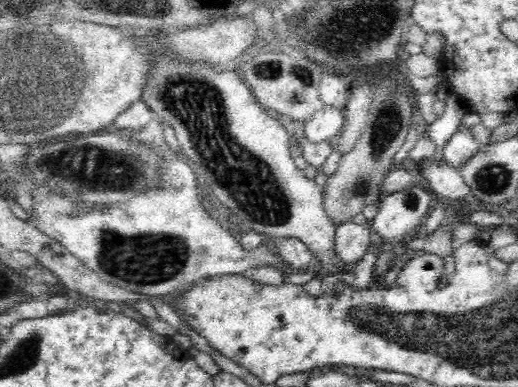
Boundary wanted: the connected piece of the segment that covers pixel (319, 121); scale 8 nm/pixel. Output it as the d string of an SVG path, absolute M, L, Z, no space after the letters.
M323 105L304 125L304 135L308 141L335 141L345 125L345 111L340 107Z

